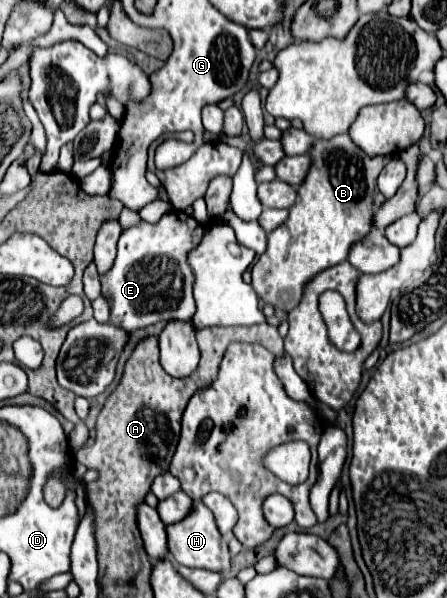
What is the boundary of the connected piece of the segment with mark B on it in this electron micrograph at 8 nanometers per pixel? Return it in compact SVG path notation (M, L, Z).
M348 132L334 136L332 140L314 140L308 154L312 158L312 164L304 182L296 190L298 198L294 206L288 210L290 212L288 220L280 224L280 228L272 230L272 234L268 234L268 250L262 256L258 256L258 260L252 266L252 288L266 304L274 306L280 312L290 312L292 308L296 308L302 298L304 284L318 272L344 262L348 258L350 246L362 240L372 230L374 180L378 178L384 164L388 164L388 160L398 158L398 156L376 156L376 158L366 156L366 152L360 152L360 148L352 144Z

